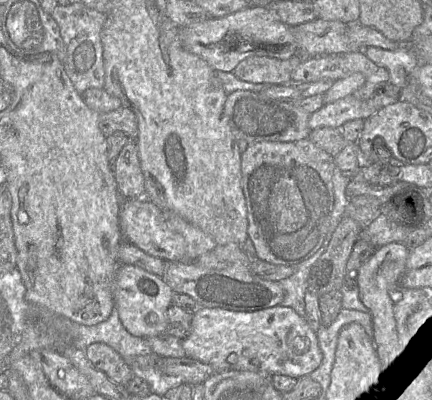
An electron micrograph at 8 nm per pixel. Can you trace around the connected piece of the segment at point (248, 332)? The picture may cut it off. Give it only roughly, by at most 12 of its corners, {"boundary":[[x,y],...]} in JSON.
{"boundary":[[290,307],[200,308],[185,356],[300,379],[323,360]]}

